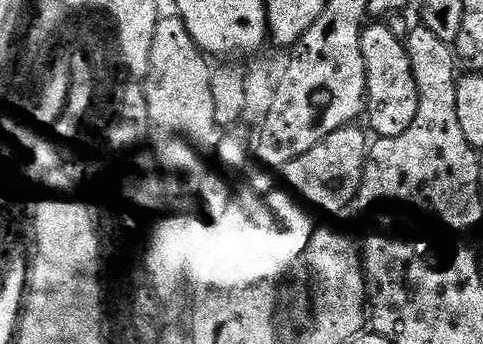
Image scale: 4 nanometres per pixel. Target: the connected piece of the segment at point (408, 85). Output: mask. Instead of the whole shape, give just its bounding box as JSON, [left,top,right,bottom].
[361,23,419,138]

